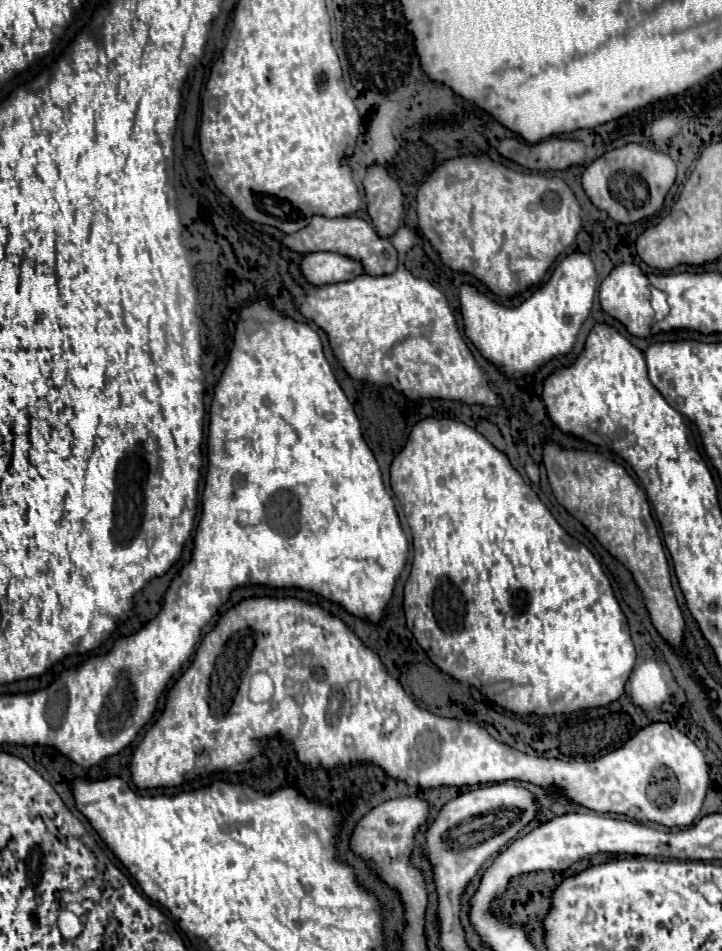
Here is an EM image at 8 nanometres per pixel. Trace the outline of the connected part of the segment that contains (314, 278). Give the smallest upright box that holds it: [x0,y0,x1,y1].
[300,253,364,285]

